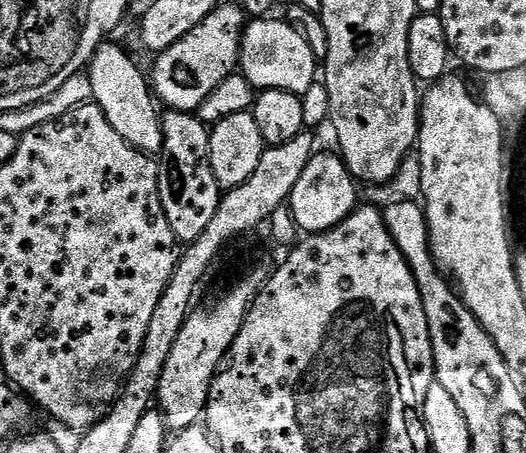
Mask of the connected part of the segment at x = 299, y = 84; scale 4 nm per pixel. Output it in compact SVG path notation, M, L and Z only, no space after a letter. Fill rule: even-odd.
M256 18L245 27L244 38L240 42L239 71L250 81L253 88L263 90L273 88L274 90L286 90L293 92L295 96L302 97L310 86L318 80L318 61L314 50L306 46L306 38L298 34L298 30L291 28L287 19L272 20L273 18Z

